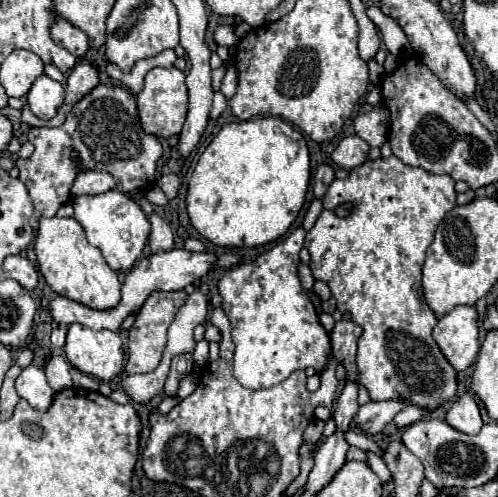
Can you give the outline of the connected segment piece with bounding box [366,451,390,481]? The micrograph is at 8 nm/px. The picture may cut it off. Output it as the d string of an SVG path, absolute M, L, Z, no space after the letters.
M366 451L366 455L368 455L368 465L370 465L370 469L372 469L382 481L388 481L388 479L390 479L390 471L386 469L384 461L382 461L376 453L372 453L372 451Z

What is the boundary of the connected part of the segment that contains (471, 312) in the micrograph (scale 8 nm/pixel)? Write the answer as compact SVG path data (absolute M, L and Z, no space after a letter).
M460 305L438 319L434 331L442 355L456 371L464 371L476 361L478 343L478 313L470 305Z

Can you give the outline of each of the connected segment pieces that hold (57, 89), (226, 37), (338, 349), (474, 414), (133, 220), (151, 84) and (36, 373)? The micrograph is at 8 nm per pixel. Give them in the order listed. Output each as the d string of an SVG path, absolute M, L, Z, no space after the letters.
M40 75L32 83L32 89L28 91L26 101L36 117L52 119L64 101L64 87L58 81L50 79L48 75Z
M220 25L216 31L214 31L214 41L218 45L224 45L224 47L234 47L238 43L236 35L234 35L234 29L230 25Z
M338 321L330 333L332 341L332 353L338 363L346 367L346 379L356 381L358 379L358 367L356 367L356 347L358 339L362 335L362 327L354 321Z
M470 393L460 395L448 409L446 413L446 423L450 427L454 427L456 431L474 435L480 431L482 427L482 417L478 411L478 403L474 401L474 397Z
M106 191L102 195L74 197L74 219L84 227L88 241L98 247L114 271L130 271L142 257L150 223L142 207L120 191Z
M156 67L156 69L148 71L148 75L144 79L144 89L136 97L140 123L146 133L168 139L182 131L182 125L184 125L184 119L188 113L188 89L186 89L184 77L186 75L182 71L178 71L176 67L170 67L170 69Z
M28 365L16 379L16 391L22 399L26 399L36 411L48 411L56 391L48 385L42 369Z

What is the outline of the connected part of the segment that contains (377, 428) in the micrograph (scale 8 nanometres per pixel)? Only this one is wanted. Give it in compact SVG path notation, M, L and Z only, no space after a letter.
M388 399L388 401L370 401L360 407L360 411L354 417L354 425L358 425L364 433L376 435L384 429L388 421L394 419L398 411L406 407L404 401L398 399Z

